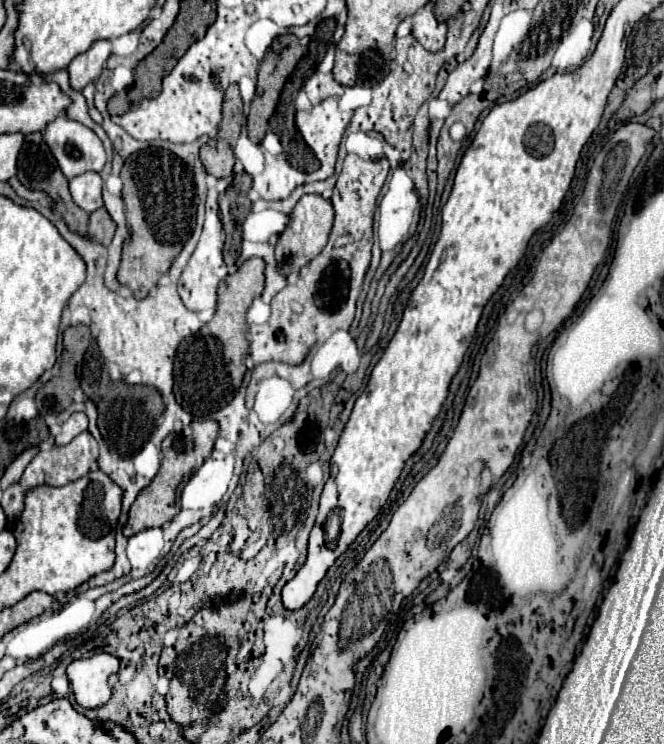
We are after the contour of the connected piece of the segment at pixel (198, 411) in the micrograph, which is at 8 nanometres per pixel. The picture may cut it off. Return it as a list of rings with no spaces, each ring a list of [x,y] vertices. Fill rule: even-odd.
[[[252,257],[235,272],[221,282],[219,290],[219,306],[211,322],[207,322],[199,334],[181,342],[175,356],[175,398],[195,418],[209,418],[219,408],[227,406],[237,394],[243,376],[247,372],[245,358],[249,352],[247,342],[247,322],[245,314],[251,302],[261,296],[265,286],[265,260]],[[209,404],[209,416],[207,406]]]

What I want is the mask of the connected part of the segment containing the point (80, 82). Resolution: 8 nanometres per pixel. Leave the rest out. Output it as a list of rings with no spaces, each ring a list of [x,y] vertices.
[[[97,40],[91,44],[87,52],[77,54],[67,66],[71,86],[83,90],[91,80],[97,80],[109,56],[111,56],[111,40]]]

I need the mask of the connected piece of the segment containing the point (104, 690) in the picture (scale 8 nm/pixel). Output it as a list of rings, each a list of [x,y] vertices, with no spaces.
[[[101,652],[91,658],[75,660],[67,666],[67,676],[81,708],[99,708],[111,698],[109,676],[117,674],[119,660],[113,654]]]

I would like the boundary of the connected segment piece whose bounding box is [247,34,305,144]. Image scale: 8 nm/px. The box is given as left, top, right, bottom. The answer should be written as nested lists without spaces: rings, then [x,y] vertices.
[[[287,34],[287,36],[277,36],[273,40],[273,44],[269,46],[269,50],[265,52],[265,58],[261,60],[259,64],[259,80],[257,80],[257,94],[253,98],[253,106],[251,106],[251,112],[249,112],[249,118],[247,118],[247,130],[249,130],[249,138],[259,144],[267,132],[267,122],[277,106],[277,100],[279,100],[279,94],[281,94],[281,88],[287,80],[287,76],[295,70],[297,62],[301,60],[301,56],[305,54],[305,48],[299,44],[299,40],[293,36],[293,34]]]

